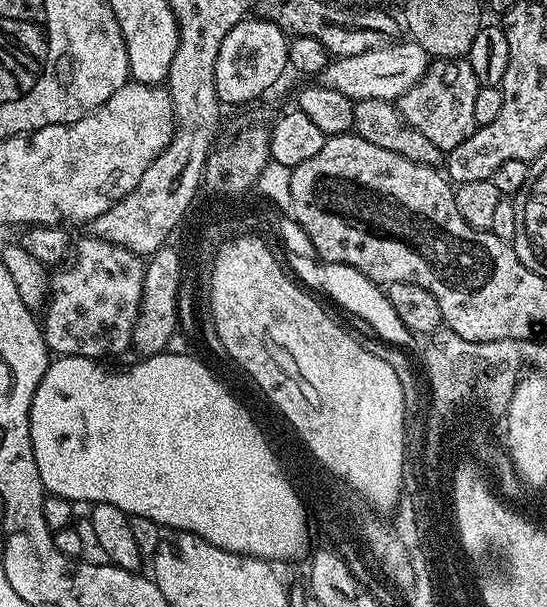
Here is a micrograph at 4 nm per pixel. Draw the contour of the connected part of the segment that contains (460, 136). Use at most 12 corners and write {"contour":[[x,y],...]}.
{"contour":[[436,59],[400,96],[410,127],[434,147],[478,128],[469,61]]}

